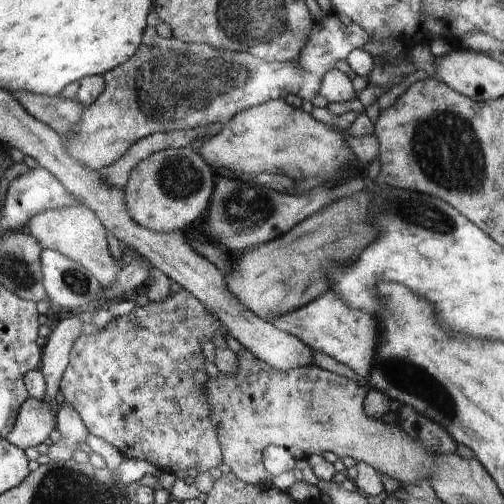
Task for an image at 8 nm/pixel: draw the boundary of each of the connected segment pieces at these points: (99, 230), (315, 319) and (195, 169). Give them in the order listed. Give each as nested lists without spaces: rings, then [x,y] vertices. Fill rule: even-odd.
[[[78,205],[72,206],[72,208],[60,207],[59,209],[44,210],[30,218],[25,230],[36,238],[43,249],[56,250],[73,261],[78,261],[105,288],[114,284],[116,274],[123,266],[122,261],[115,260],[109,253],[106,228],[88,206]]]
[[[330,290],[323,295],[318,296],[316,300],[290,310],[277,318],[266,318],[272,326],[277,326],[282,332],[294,335],[298,340],[302,340],[306,346],[309,346],[315,352],[323,352],[328,354],[330,358],[338,360],[340,364],[348,366],[356,372],[362,380],[366,380],[370,366],[372,366],[372,358],[376,352],[376,344],[378,339],[378,322],[376,318],[370,314],[364,314],[356,308],[350,308],[344,304],[344,300],[340,298],[340,294],[334,294]]]
[[[192,147],[166,149],[138,162],[124,188],[132,220],[154,232],[189,232],[205,214],[217,176],[212,167]]]

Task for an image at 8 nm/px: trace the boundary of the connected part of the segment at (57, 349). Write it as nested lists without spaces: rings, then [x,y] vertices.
[[[74,315],[61,320],[47,336],[43,363],[39,368],[46,382],[46,403],[58,394],[60,380],[70,361],[68,354],[72,350],[72,344],[82,333],[83,323],[79,316]]]

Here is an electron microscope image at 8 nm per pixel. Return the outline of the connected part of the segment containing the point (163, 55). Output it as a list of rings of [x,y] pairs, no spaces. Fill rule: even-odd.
[[[333,7],[324,18],[324,26],[318,26],[319,21],[316,17],[313,14],[310,16],[312,16],[312,32],[308,36],[308,42],[300,50],[296,62],[270,62],[252,54],[217,49],[208,44],[180,42],[173,36],[163,38],[156,34],[154,26],[148,26],[143,34],[142,46],[136,54],[126,63],[102,76],[104,78],[102,94],[91,105],[83,108],[83,116],[80,116],[80,121],[72,130],[72,134],[63,137],[68,156],[76,160],[80,166],[98,172],[126,155],[132,144],[136,144],[140,139],[146,139],[153,133],[208,128],[210,124],[226,125],[242,109],[254,108],[269,100],[285,100],[288,95],[313,100],[320,92],[324,74],[336,69],[336,63],[346,60],[352,50],[362,49],[366,42],[373,39],[364,28]]]

